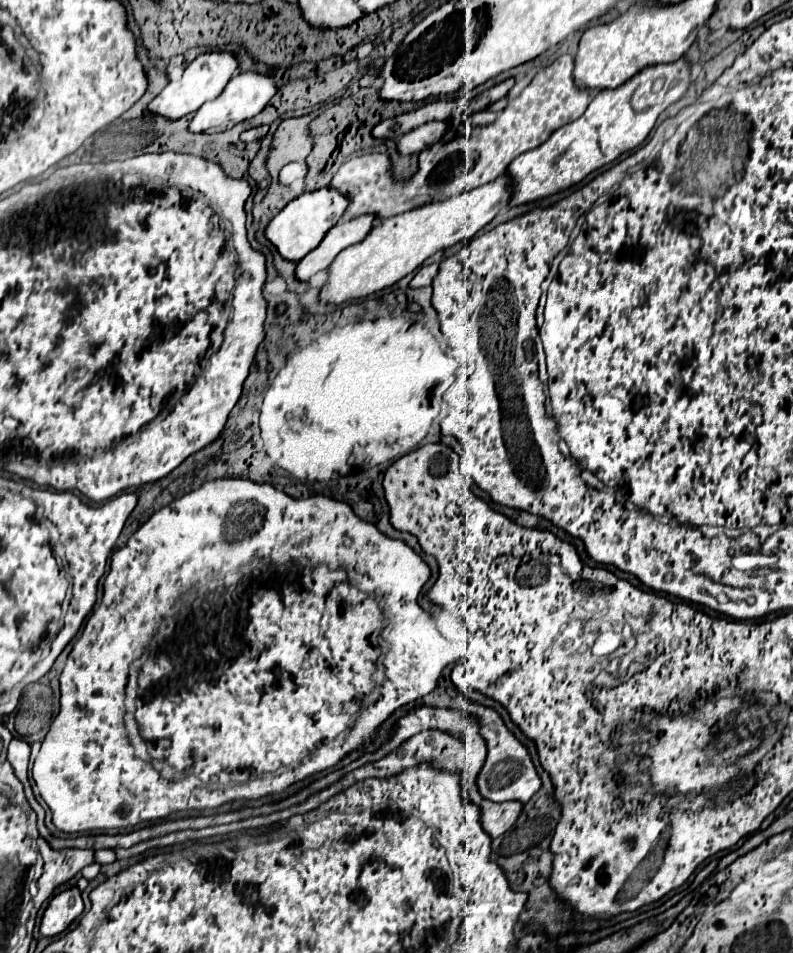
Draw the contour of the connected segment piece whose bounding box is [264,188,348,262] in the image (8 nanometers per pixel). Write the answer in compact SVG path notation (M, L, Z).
M320 188L316 192L300 194L280 214L276 214L272 218L272 222L264 230L264 236L266 236L266 240L270 240L276 246L276 250L280 252L280 256L284 260L298 262L322 242L322 238L334 224L340 222L346 206L348 206L346 196L340 196L340 192L336 192L332 188Z

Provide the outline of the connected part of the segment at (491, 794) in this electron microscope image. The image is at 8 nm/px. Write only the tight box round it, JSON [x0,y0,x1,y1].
[468,704,542,802]

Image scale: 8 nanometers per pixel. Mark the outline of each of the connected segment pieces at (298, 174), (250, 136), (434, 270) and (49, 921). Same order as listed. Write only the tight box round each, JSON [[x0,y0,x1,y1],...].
[[278,162,304,186],[242,126,268,142],[410,264,438,288],[40,888,84,936]]

